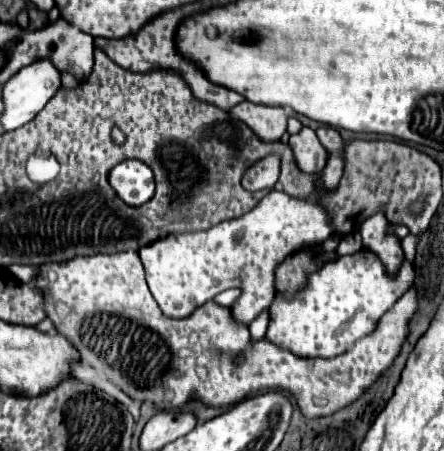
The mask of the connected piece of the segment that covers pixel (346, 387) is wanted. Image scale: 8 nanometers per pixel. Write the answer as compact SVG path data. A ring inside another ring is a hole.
M115 252L115 254L93 254L93 256L79 256L67 262L51 262L39 266L39 274L33 280L33 286L41 290L43 306L47 316L53 320L57 332L61 332L81 354L81 358L91 364L95 370L103 372L113 384L117 384L127 396L139 402L153 402L159 410L171 408L173 402L179 398L179 408L187 406L193 400L203 402L209 408L225 408L241 402L247 394L257 390L285 390L291 394L307 418L331 416L337 410L361 398L365 390L369 390L379 376L395 362L409 336L409 322L419 308L419 296L415 284L389 308L377 322L377 328L371 334L365 334L357 340L349 350L335 358L301 358L293 352L275 346L267 336L261 340L253 340L249 326L235 320L231 308L219 306L217 302L209 300L203 308L197 308L193 316L183 320L175 320L163 316L161 308L157 306L155 298L151 296L147 282L145 282L145 268L137 252ZM237 356L243 356L241 362L235 362ZM165 392L173 392L175 398L165 402Z

